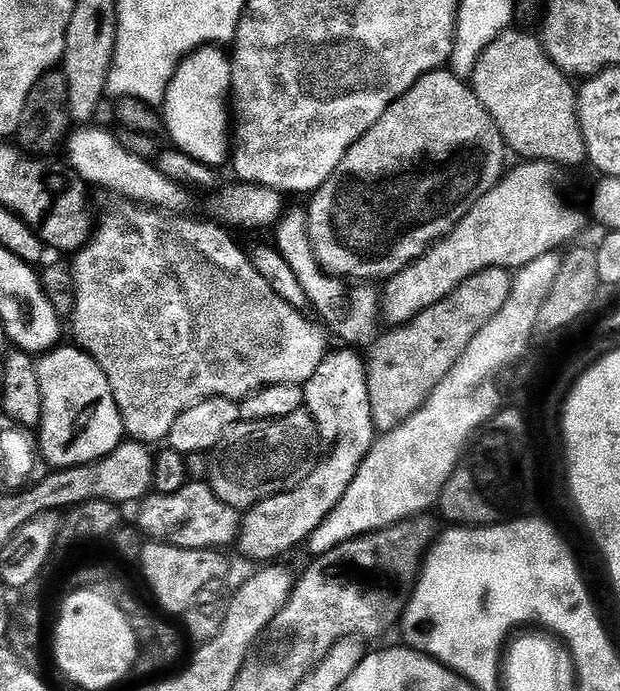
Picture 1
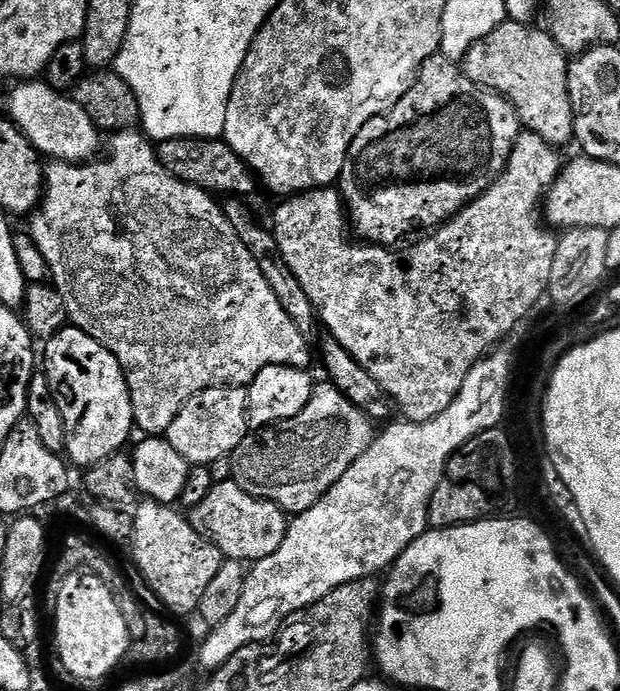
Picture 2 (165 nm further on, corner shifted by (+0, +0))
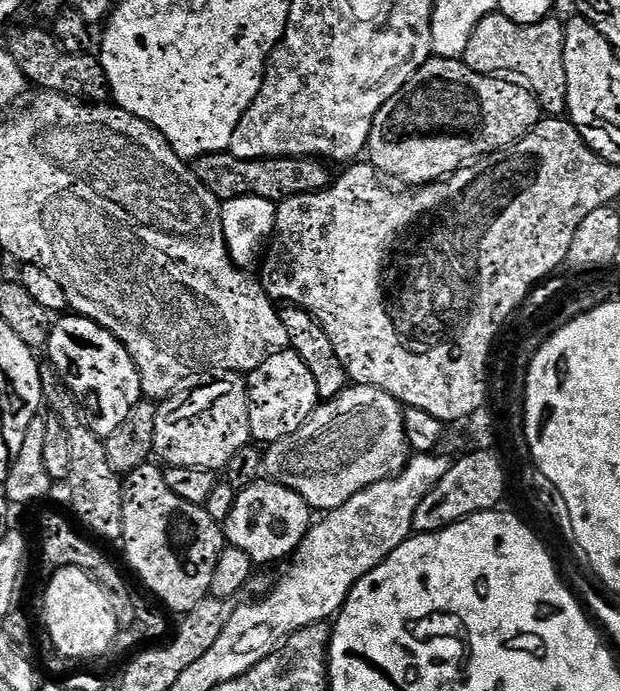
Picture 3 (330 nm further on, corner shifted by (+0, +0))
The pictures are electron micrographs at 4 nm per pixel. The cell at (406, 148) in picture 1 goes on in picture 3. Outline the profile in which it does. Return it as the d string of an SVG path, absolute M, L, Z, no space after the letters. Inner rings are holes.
M441 56L430 58L420 67L417 72L412 75L410 82L406 82L402 86L402 90L398 90L398 94L394 94L394 98L390 98L390 102L386 102L378 110L378 114L372 118L372 129L368 135L368 146L366 149L367 163L371 164L376 169L381 177L389 176L392 180L397 180L397 185L407 186L409 189L423 188L425 184L434 184L438 180L444 179L446 176L451 176L464 165L472 163L474 160L479 160L481 156L489 156L491 152L501 152L502 149L508 148L512 144L517 144L523 140L526 133L534 127L534 125L542 119L540 104L536 101L536 97L519 82L513 82L508 78L498 76L483 76L474 70L470 70L464 65L463 59L447 60Z

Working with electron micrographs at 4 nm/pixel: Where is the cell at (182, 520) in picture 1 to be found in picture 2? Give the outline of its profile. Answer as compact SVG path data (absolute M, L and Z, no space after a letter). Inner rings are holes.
M230 478L213 483L210 494L190 510L192 528L220 552L221 557L241 562L255 562L274 554L286 538L289 517L269 500L254 498Z

